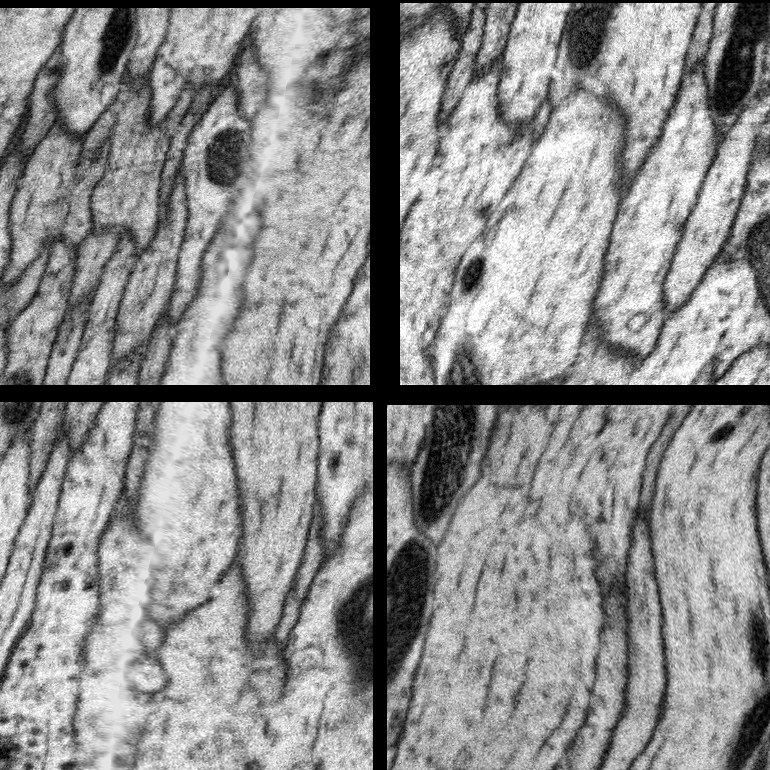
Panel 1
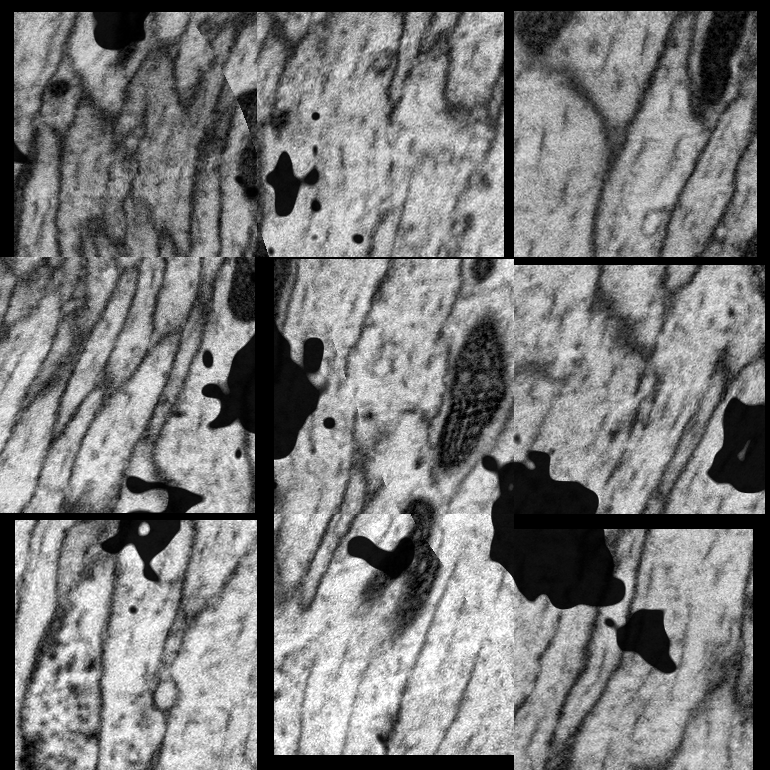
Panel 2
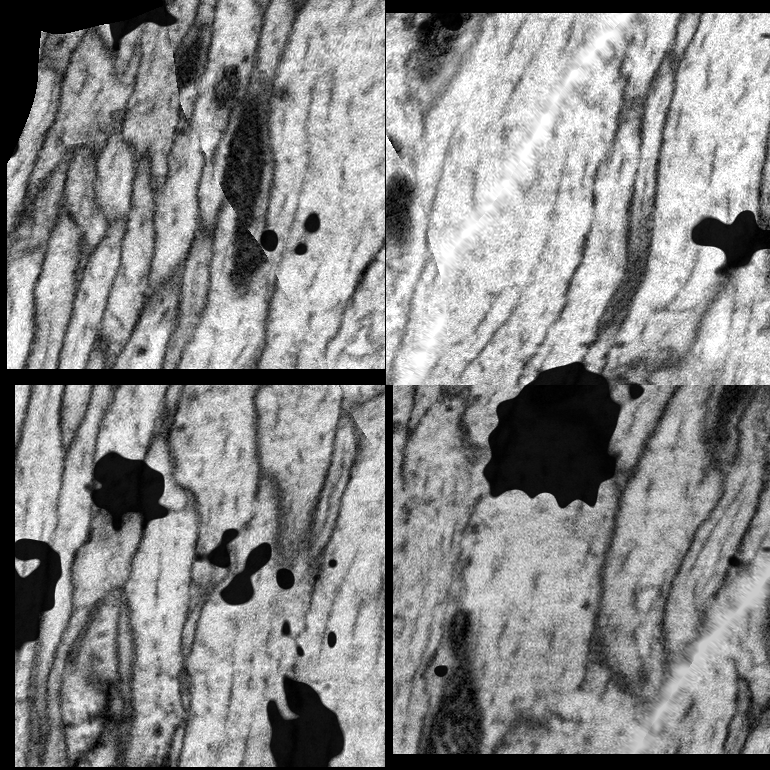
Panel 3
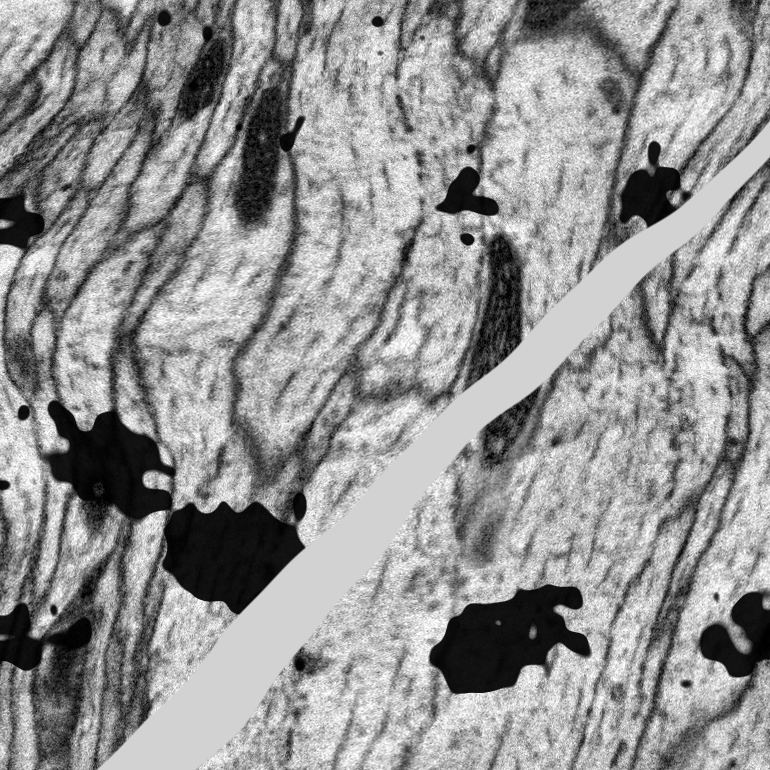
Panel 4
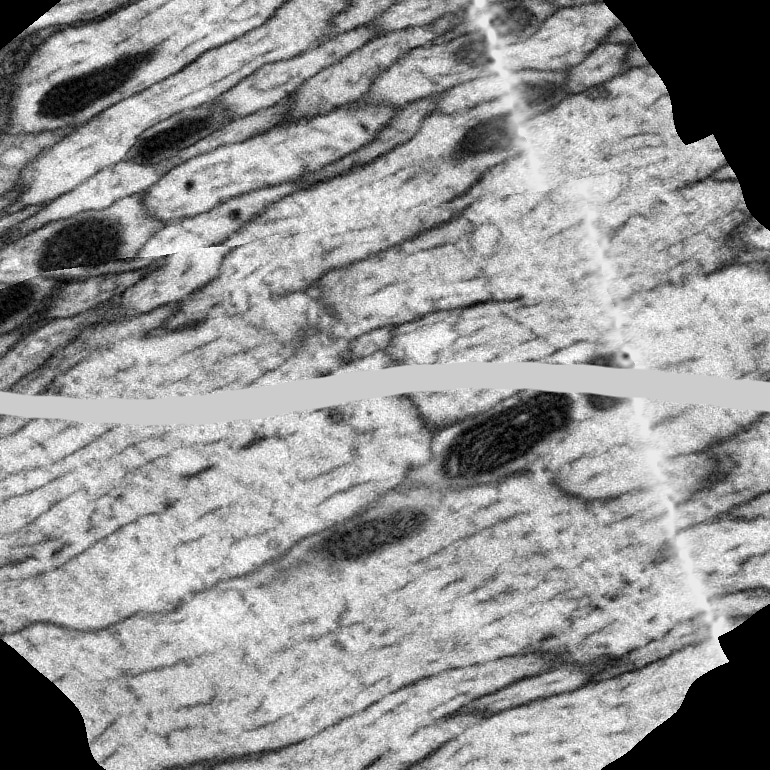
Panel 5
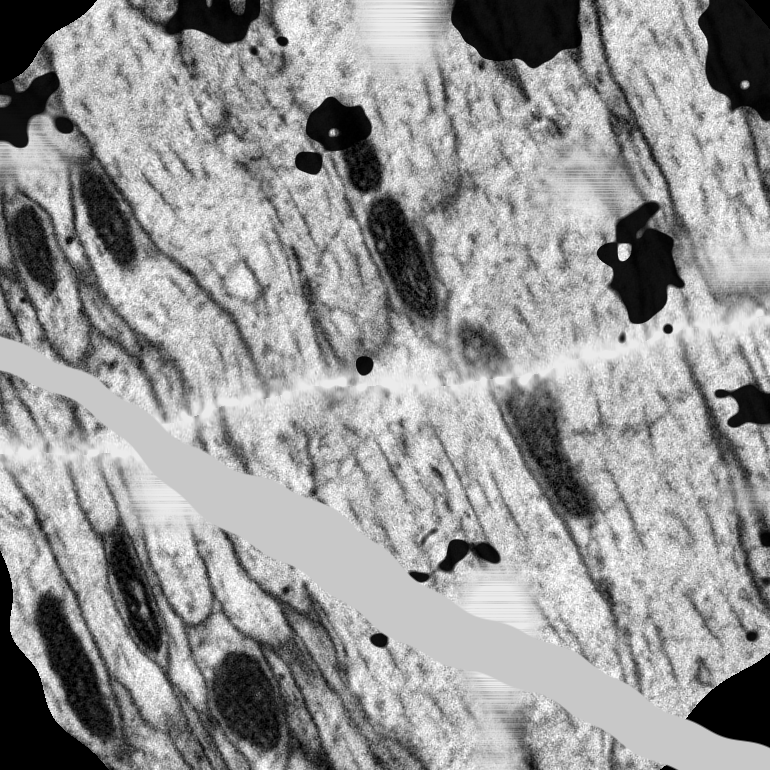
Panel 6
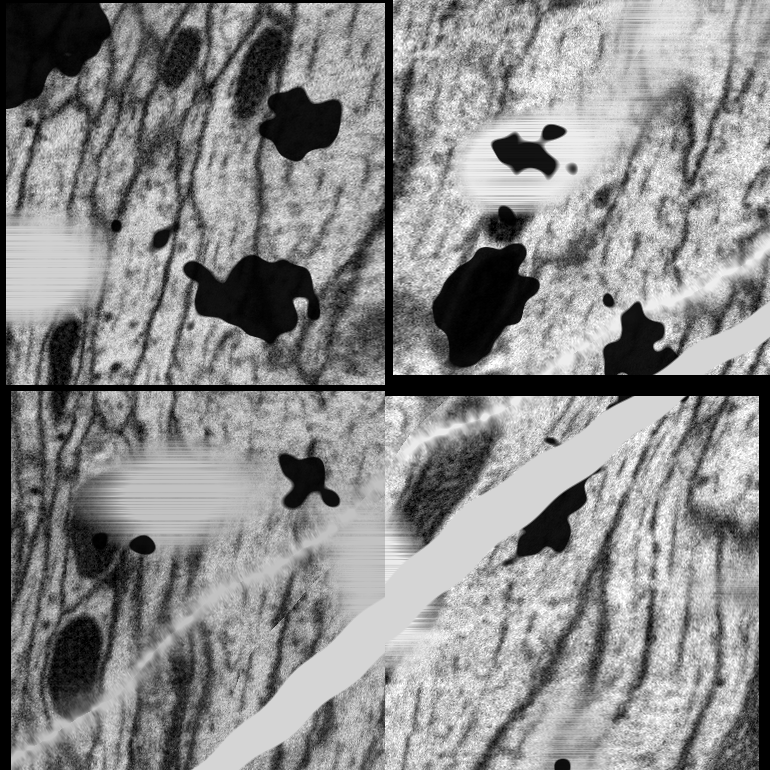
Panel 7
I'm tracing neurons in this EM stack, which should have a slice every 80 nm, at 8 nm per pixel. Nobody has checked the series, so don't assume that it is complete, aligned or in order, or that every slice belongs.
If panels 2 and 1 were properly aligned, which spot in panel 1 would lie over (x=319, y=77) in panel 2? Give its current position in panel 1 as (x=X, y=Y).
(x=323, y=103)

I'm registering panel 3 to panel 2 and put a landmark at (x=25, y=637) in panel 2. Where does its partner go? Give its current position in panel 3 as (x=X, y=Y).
(x=50, y=632)

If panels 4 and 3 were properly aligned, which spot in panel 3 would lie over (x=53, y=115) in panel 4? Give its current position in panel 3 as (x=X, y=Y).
(x=55, y=111)

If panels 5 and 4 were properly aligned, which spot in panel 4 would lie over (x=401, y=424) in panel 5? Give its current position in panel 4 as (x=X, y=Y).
(x=418, y=399)

